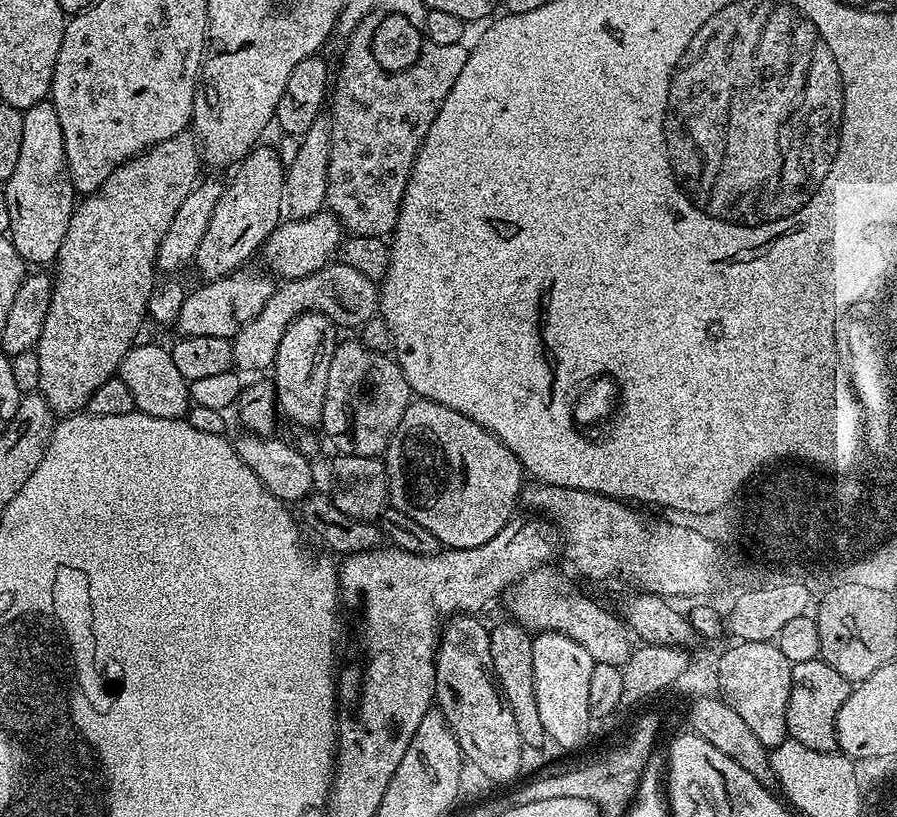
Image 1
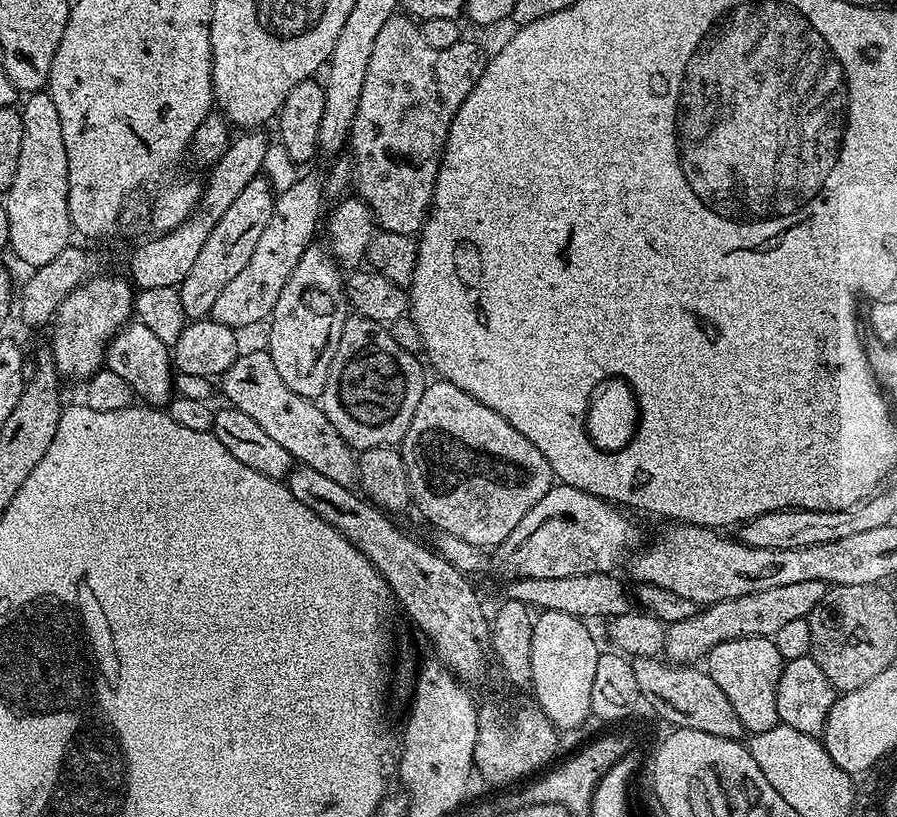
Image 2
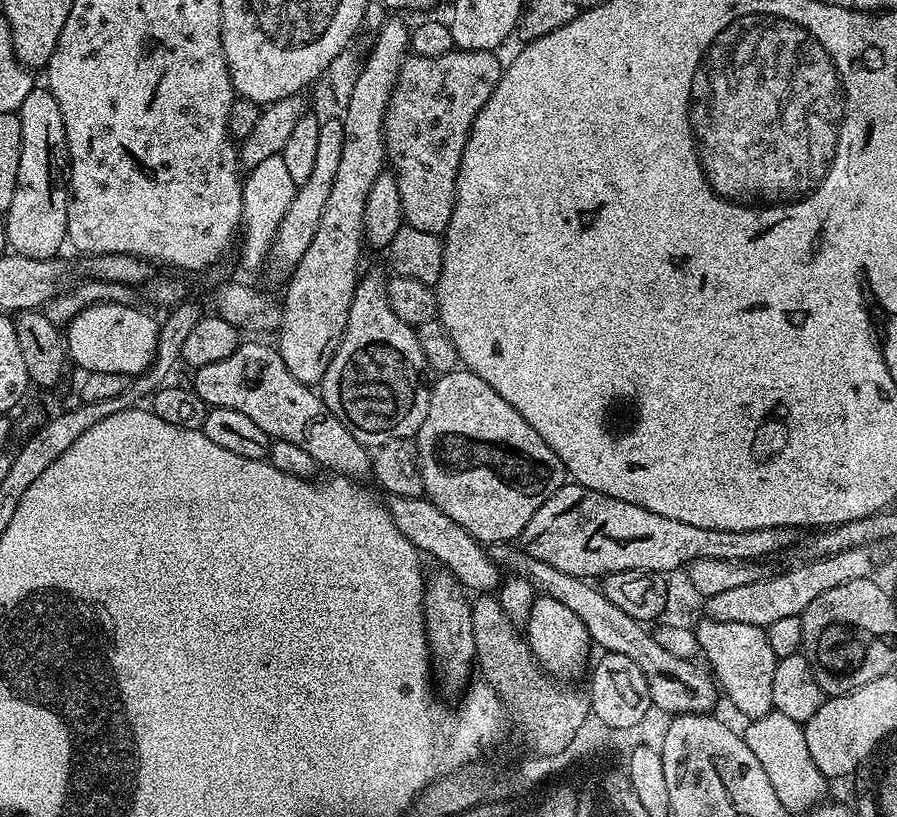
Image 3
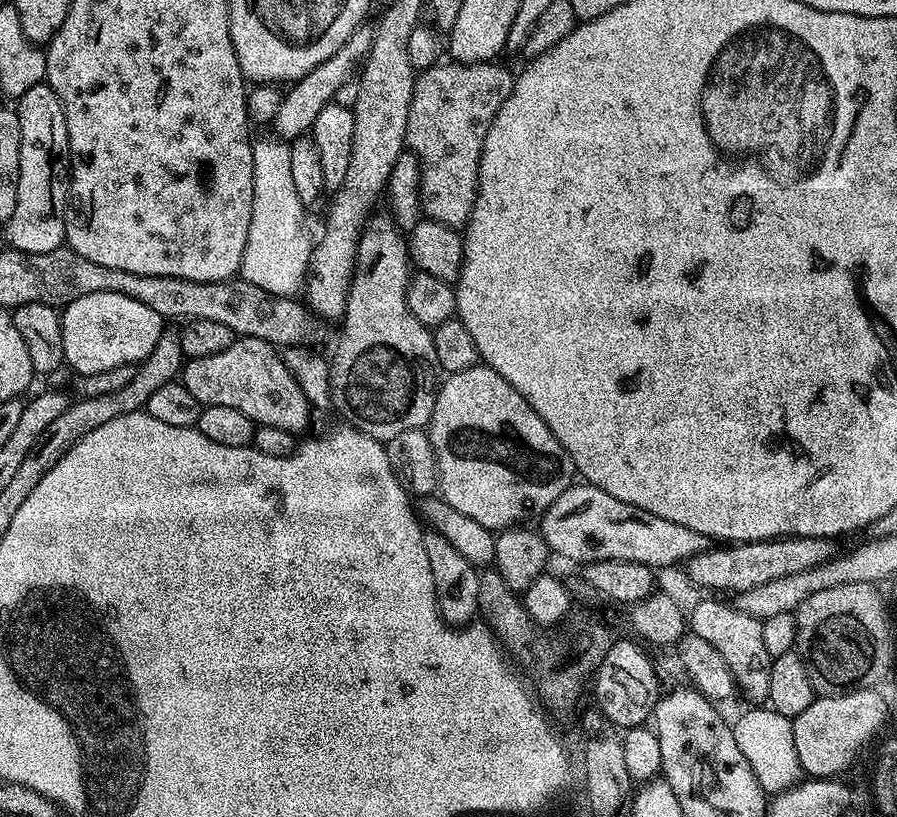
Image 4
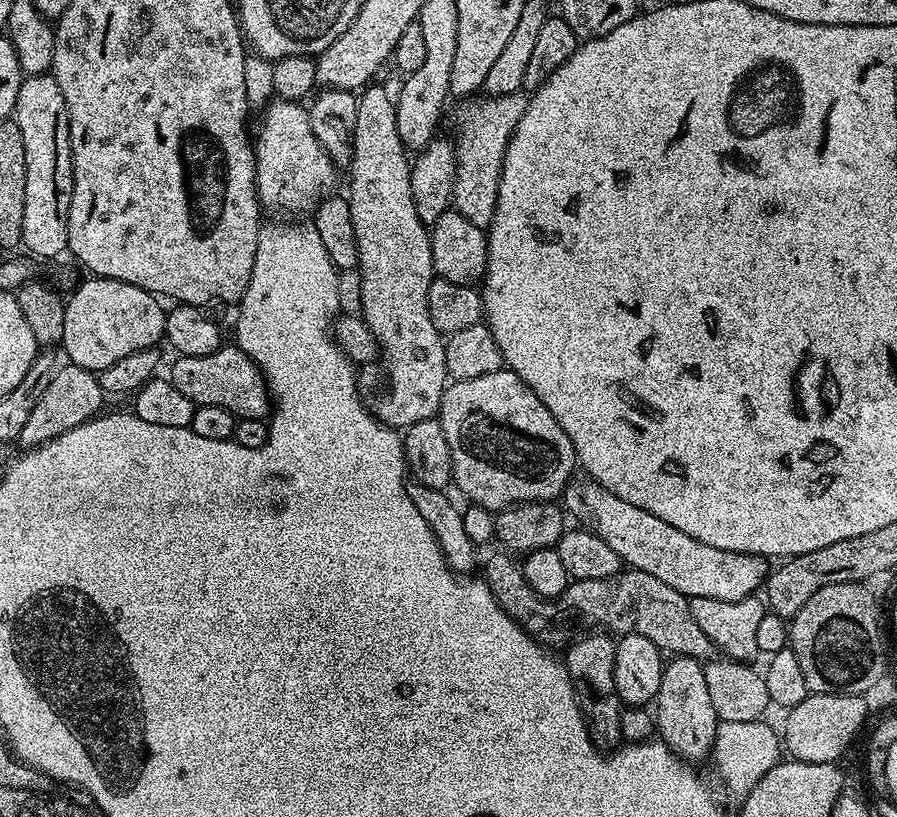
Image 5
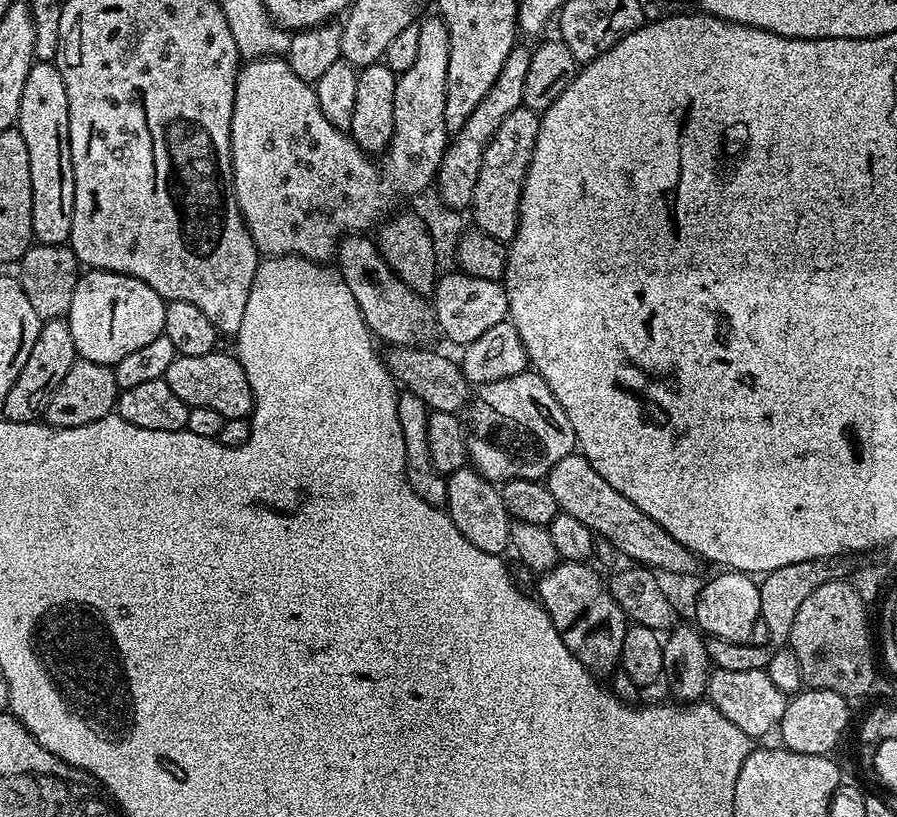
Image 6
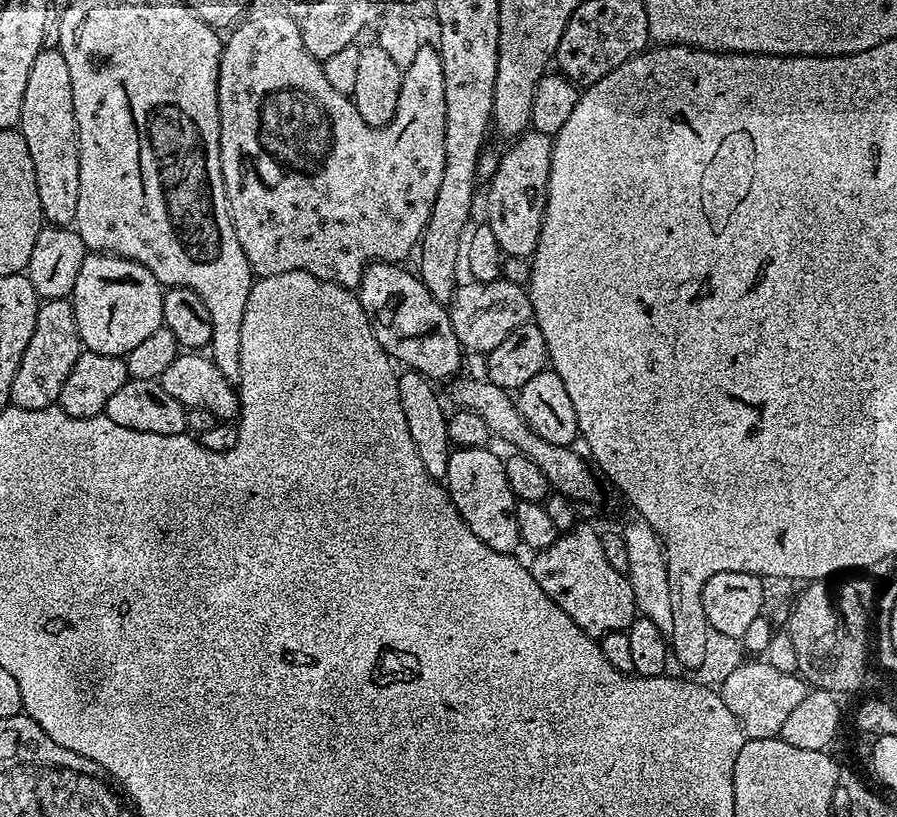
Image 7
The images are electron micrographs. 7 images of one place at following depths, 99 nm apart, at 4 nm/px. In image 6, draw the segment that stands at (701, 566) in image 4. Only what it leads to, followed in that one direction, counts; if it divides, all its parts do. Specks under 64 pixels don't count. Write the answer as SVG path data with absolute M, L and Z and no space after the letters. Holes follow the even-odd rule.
M573 454L562 458L558 466L548 472L546 483L550 494L554 494L557 509L571 517L578 518L584 526L588 527L599 539L613 544L624 556L629 556L629 561L637 565L655 570L657 573L673 572L676 576L688 576L698 565L698 558L682 542L678 542L654 518L642 514L630 498L625 498L590 466L590 462L582 454Z

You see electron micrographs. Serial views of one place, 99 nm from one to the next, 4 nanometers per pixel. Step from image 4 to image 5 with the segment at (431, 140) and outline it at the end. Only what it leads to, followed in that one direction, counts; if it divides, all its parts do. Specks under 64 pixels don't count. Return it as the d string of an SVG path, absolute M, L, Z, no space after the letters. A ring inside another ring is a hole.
M523 91L505 96L485 95L484 100L472 98L456 120L456 181L452 187L451 207L474 226L487 229L496 213L500 175L504 169L506 146L526 110L529 97Z

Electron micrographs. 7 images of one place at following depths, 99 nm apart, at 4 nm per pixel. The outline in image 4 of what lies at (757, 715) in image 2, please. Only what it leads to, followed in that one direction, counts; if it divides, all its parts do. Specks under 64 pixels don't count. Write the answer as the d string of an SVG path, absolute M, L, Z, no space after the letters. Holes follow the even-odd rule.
M712 598L716 600L700 600L697 599L690 608L690 632L691 635L702 638L705 642L710 642L710 646L714 646L714 650L718 650L718 654L722 654L722 662L726 662L726 666L730 666L730 674L736 679L737 687L741 693L752 699L752 702L767 701L768 691L770 690L770 670L772 669L773 656L766 652L765 643L762 642L762 624L758 618L754 618L750 614L746 614L742 610L738 610L731 603L723 604L723 599Z

